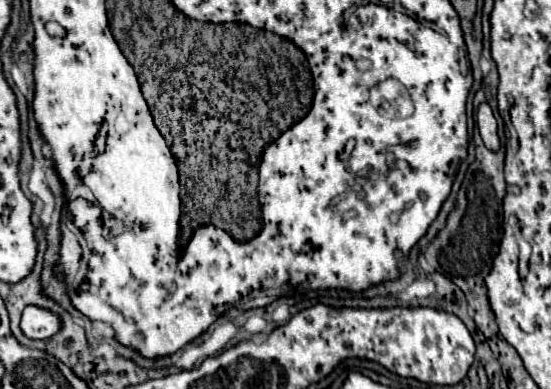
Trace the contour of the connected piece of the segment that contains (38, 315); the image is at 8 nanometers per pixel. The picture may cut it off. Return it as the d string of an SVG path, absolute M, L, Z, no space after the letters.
M28 306L24 310L24 314L22 314L20 330L24 332L26 338L48 340L60 330L60 320L48 310L42 310L42 308L36 308L36 306Z

